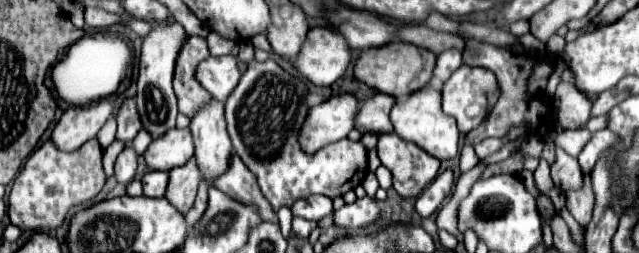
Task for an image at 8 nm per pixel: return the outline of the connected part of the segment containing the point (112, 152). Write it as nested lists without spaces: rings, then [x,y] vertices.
[[[114,140],[106,150],[104,150],[104,174],[106,178],[112,178],[114,174],[114,162],[118,158],[118,154],[124,150],[124,142]]]

